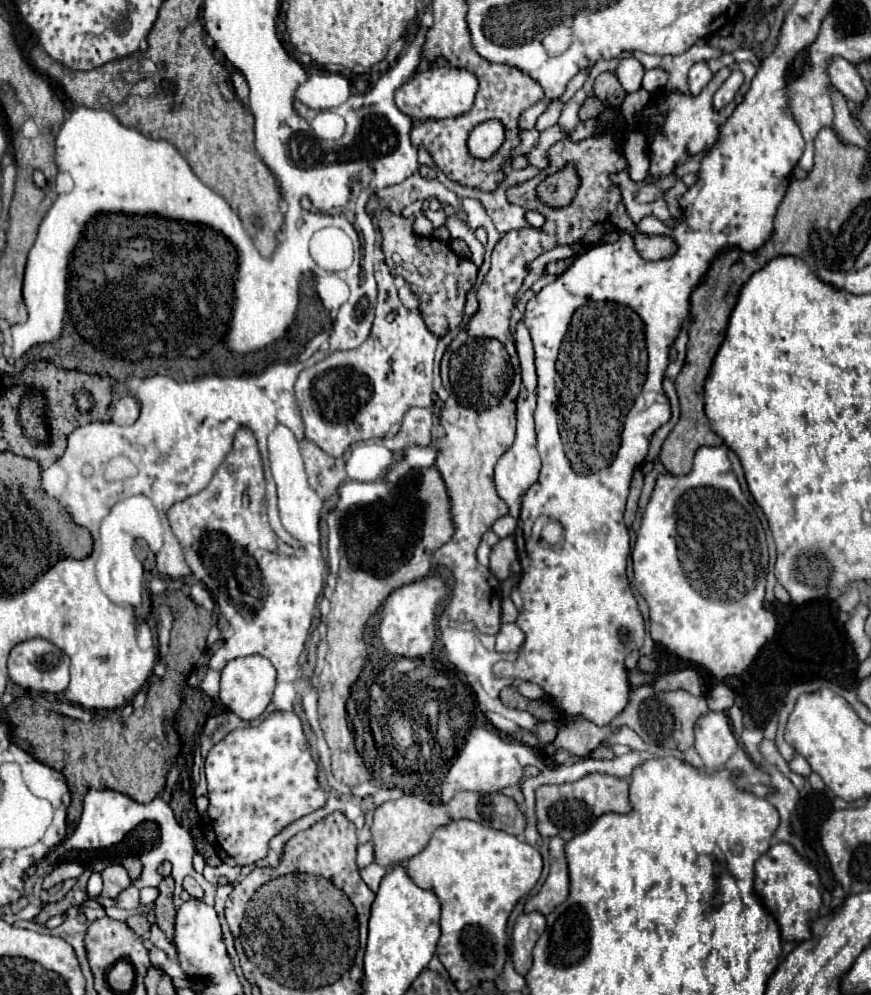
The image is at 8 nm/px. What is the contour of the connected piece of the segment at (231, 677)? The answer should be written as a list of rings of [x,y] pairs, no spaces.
[[[262,655],[238,657],[238,659],[230,661],[222,669],[220,701],[230,711],[234,711],[240,719],[254,721],[254,719],[258,719],[266,711],[266,707],[270,703],[270,697],[274,693],[274,685],[276,685],[276,669],[272,667],[272,663],[266,657],[262,657]]]

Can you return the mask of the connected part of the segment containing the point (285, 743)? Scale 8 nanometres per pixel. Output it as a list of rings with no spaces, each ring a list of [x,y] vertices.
[[[294,711],[272,713],[260,725],[236,729],[216,743],[206,759],[208,813],[218,813],[214,831],[222,849],[238,865],[266,857],[268,841],[292,821],[320,809],[326,795],[316,779],[316,763]]]

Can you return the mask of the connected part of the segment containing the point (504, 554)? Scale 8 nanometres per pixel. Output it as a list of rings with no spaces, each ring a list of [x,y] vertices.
[[[508,535],[504,539],[498,541],[496,547],[492,547],[490,553],[490,571],[500,579],[508,579],[510,577],[510,563],[516,559],[516,543],[514,537]]]

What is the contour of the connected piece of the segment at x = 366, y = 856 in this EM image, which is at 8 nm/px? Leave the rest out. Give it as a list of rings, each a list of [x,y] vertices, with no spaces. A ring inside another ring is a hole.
[[[364,843],[360,845],[360,857],[358,857],[358,865],[366,867],[374,861],[374,851],[372,851],[372,843]]]

